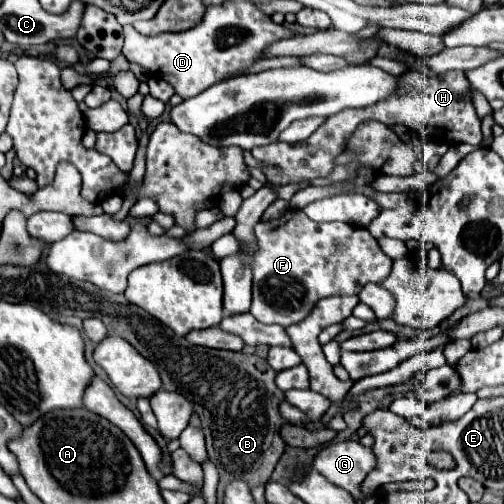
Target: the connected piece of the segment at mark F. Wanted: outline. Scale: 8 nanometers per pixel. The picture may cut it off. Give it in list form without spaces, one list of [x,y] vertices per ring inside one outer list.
[[[288,209],[280,219],[258,223],[254,227],[258,239],[258,253],[252,261],[252,307],[250,313],[260,323],[278,323],[288,327],[300,323],[320,299],[334,295],[358,295],[370,281],[384,281],[392,269],[392,259],[384,255],[378,241],[366,227],[352,227],[350,223],[316,223],[304,215],[302,209]]]

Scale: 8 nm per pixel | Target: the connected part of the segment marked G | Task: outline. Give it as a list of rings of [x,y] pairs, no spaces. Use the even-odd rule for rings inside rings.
[[[340,441],[322,447],[310,467],[324,475],[332,485],[346,489],[354,499],[360,499],[360,483],[376,467],[376,455],[372,447],[360,441]]]

